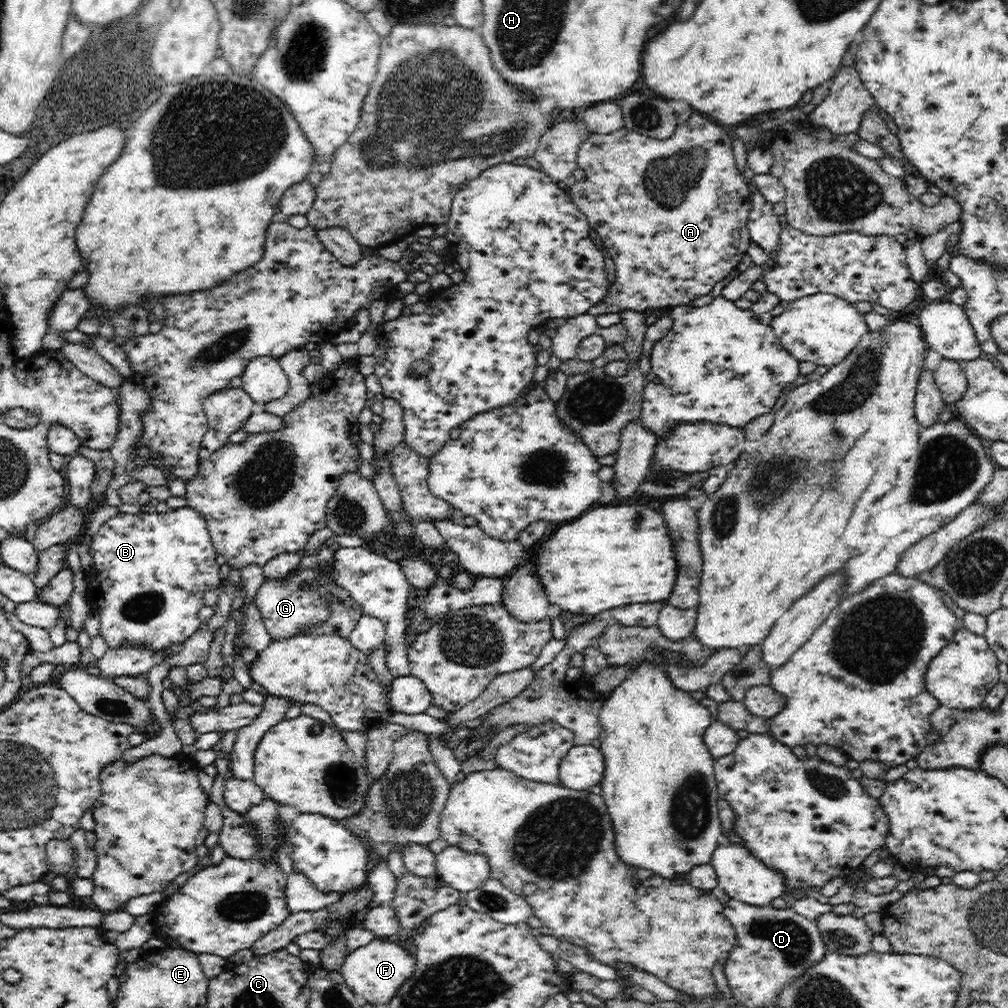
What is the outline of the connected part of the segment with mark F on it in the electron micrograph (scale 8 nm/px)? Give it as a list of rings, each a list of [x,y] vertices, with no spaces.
[[[375,938],[365,946],[350,951],[341,964],[341,974],[345,984],[368,1004],[389,1004],[392,997],[400,990],[415,971],[415,955],[400,947],[391,939]]]

